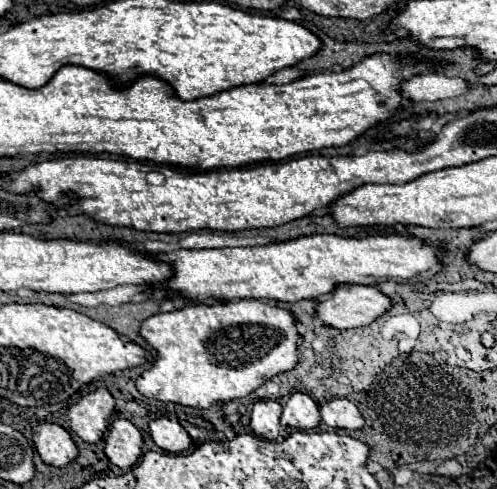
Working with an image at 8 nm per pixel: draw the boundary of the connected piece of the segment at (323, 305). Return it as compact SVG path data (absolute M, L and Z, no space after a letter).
M341 284L335 292L321 298L317 306L317 318L333 328L361 328L375 322L393 306L393 300L379 292L375 286L359 286L359 284Z

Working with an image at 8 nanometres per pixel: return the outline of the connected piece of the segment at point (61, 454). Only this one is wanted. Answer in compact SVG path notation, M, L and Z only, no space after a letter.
M39 422L33 428L33 442L37 446L37 452L41 454L43 462L51 466L67 466L79 456L79 450L71 438L71 434L51 422Z

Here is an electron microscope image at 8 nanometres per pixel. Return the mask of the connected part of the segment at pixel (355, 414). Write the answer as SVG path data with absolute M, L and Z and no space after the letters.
M333 398L331 402L321 406L321 418L325 424L343 430L361 430L365 420L357 406L347 398Z

